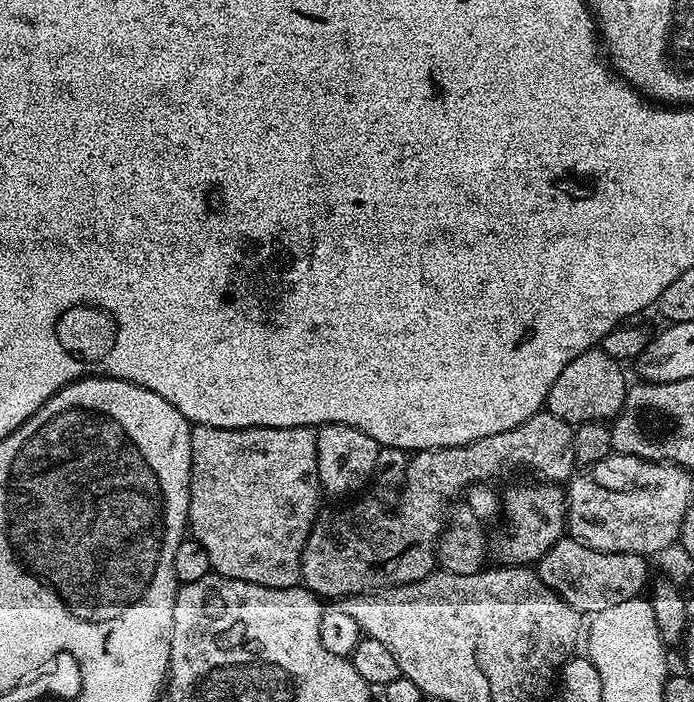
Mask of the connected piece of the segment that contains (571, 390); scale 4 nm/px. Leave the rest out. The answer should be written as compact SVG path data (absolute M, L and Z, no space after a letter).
M603 347L588 348L578 354L578 358L571 360L562 370L562 374L558 374L558 378L554 378L548 391L547 411L573 426L615 420L626 402L630 387L630 380L624 377L620 368L623 368L621 361L610 358L610 354L606 354Z

